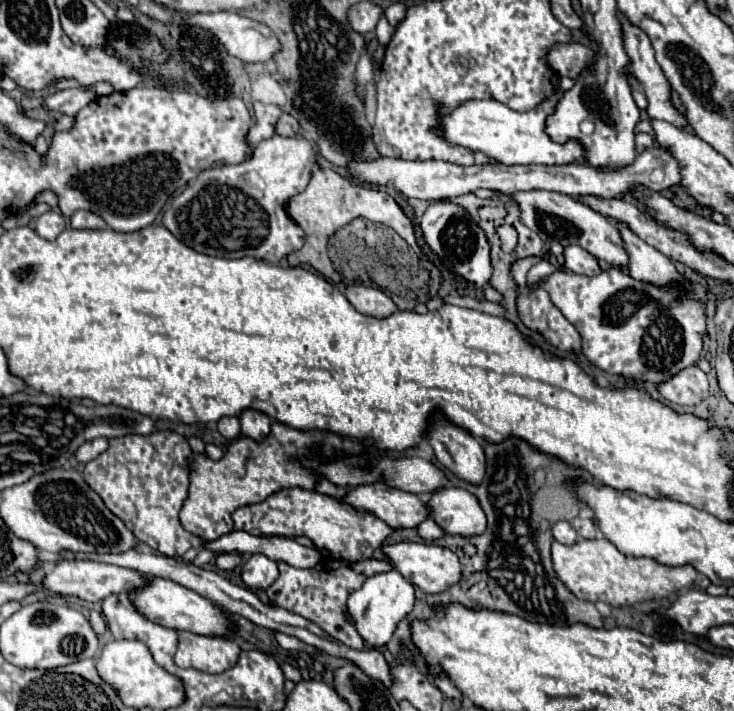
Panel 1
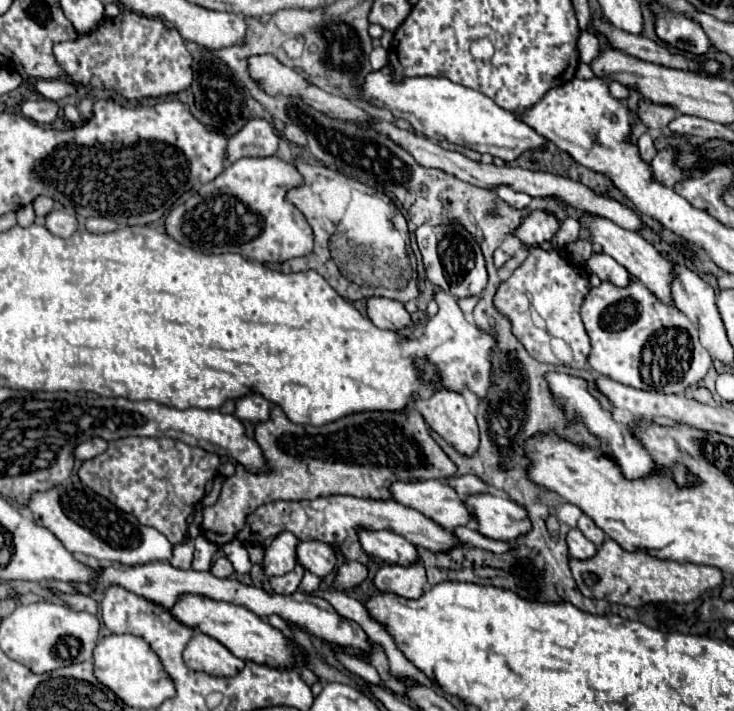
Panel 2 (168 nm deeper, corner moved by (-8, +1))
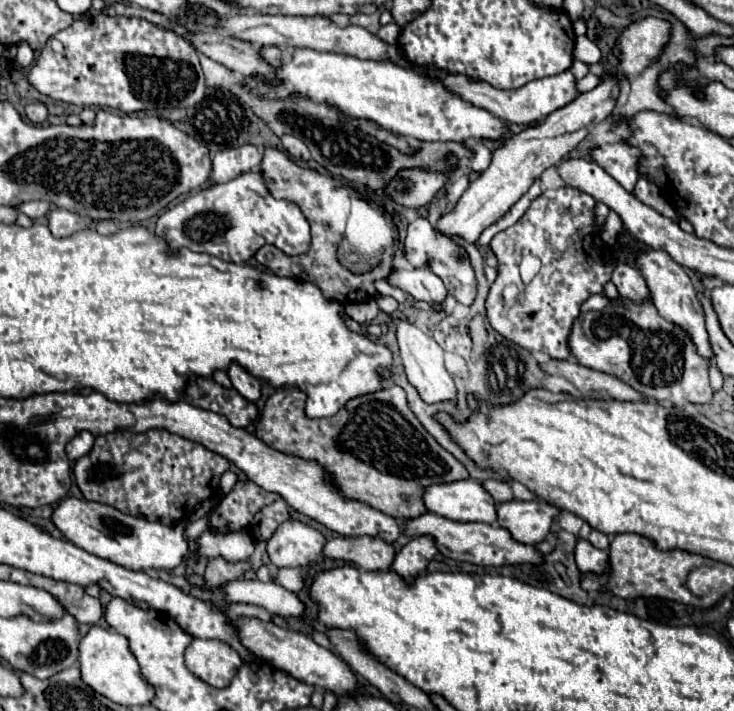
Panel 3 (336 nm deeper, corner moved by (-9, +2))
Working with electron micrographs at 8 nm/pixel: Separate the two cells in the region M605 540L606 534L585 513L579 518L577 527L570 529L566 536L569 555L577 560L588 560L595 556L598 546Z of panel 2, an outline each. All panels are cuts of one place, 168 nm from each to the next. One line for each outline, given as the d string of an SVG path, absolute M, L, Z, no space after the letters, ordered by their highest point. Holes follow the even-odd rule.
M585 513L579 518L577 522L577 528L587 537L590 542L593 542L595 546L601 546L606 540L606 534L601 531L599 527L596 526L592 518L586 516Z
M577 527L569 530L566 542L570 557L577 560L588 560L597 553L598 547L593 542L590 542Z

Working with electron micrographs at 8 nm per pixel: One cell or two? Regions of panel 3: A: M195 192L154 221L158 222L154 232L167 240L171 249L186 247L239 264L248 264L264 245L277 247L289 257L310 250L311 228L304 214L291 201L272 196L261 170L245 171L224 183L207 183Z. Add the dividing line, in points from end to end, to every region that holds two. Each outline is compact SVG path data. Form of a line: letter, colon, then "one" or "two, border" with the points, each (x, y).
A: one

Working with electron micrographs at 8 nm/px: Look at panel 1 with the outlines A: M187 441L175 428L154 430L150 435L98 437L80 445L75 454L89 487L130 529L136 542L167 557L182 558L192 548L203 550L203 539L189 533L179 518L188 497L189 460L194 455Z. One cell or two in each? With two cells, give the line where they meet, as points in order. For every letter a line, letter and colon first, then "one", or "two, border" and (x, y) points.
A: two, border (109, 439), (107, 448), (82, 466)

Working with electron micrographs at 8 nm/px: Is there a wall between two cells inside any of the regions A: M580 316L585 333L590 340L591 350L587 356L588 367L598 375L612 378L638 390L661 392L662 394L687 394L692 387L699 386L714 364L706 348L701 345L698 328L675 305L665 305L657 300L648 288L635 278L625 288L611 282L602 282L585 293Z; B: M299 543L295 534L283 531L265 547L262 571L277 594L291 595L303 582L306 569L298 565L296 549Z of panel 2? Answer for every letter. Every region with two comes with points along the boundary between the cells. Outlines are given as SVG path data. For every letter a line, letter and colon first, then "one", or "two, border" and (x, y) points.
A: one
B: two, border (298, 565), (285, 573), (268, 577)

